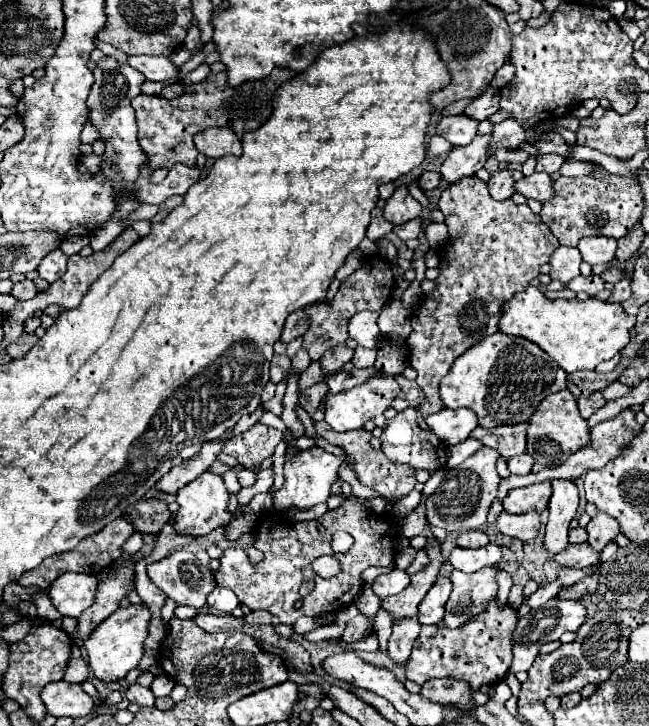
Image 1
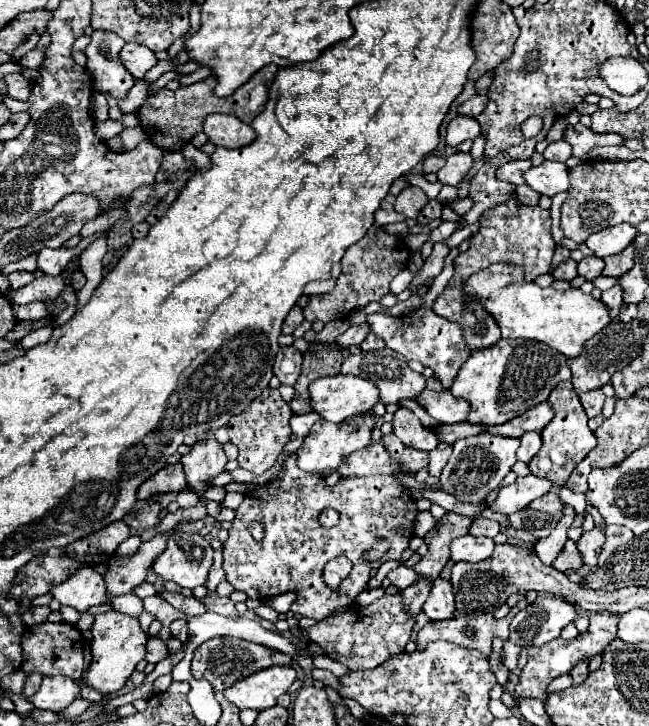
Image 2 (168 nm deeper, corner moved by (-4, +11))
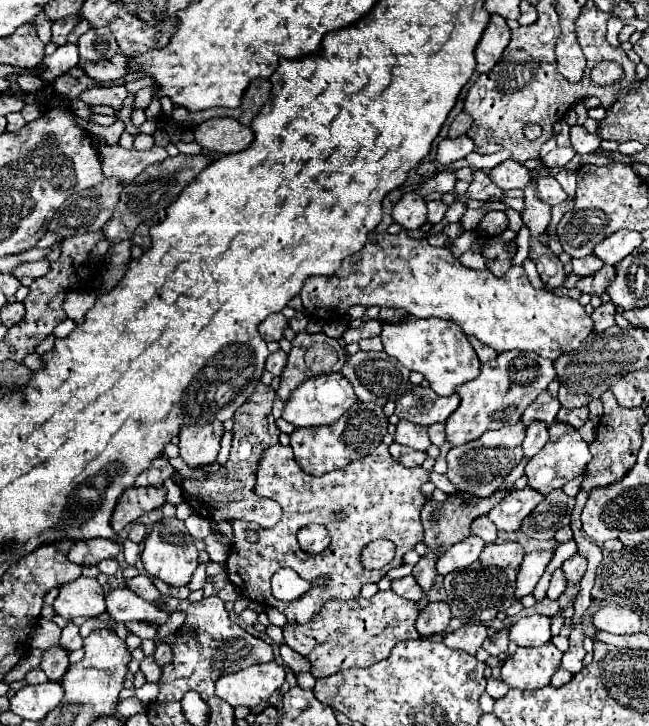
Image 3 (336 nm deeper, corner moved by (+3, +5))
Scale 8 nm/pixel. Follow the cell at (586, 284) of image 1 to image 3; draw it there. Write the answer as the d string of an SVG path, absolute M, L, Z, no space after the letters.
M590 254L590 256L584 256L584 258L572 260L572 266L574 266L574 272L578 276L590 276L590 274L598 272L604 266L604 262L600 258L596 258L594 254Z

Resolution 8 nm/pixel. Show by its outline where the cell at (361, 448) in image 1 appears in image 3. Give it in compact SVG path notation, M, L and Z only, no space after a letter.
M396 442L390 446L390 454L392 454L394 460L398 460L400 464L404 464L406 468L422 466L422 462L426 460L426 452L408 450L408 446L400 446L400 444L396 444Z

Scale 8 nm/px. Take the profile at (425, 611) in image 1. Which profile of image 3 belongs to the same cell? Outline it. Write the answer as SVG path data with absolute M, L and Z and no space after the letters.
M430 602L422 608L416 620L416 630L422 638L446 632L450 622L450 606L446 602Z

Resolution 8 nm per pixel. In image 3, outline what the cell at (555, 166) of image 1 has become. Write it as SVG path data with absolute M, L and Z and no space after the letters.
M568 146L568 148L554 148L552 152L548 152L544 156L544 162L550 168L554 168L554 166L562 168L562 166L566 166L574 158L574 154L576 154L576 150L572 150L572 146Z

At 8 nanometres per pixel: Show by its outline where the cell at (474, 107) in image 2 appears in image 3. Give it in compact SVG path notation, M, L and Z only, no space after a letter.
M460 112L454 122L450 124L450 130L448 130L448 138L458 138L458 136L464 136L472 126L472 118L466 114L466 112Z

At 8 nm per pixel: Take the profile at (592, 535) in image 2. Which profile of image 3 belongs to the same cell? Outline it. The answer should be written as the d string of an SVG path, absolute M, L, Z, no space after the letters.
M574 554L572 558L568 558L562 564L562 570L564 570L564 576L566 576L566 584L576 586L586 572L586 558L580 556L580 554Z

